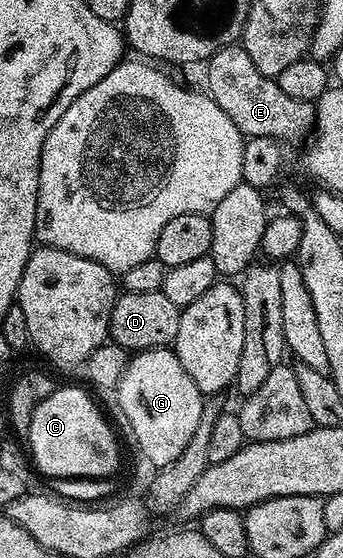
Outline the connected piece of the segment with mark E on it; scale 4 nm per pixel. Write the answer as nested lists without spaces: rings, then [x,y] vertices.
[[[242,44],[226,45],[216,51],[207,62],[206,92],[215,100],[217,107],[237,123],[244,138],[271,137],[280,143],[306,142],[315,128],[315,106],[310,101],[293,99],[281,91],[278,80],[261,75],[253,67],[253,59],[243,50]]]

